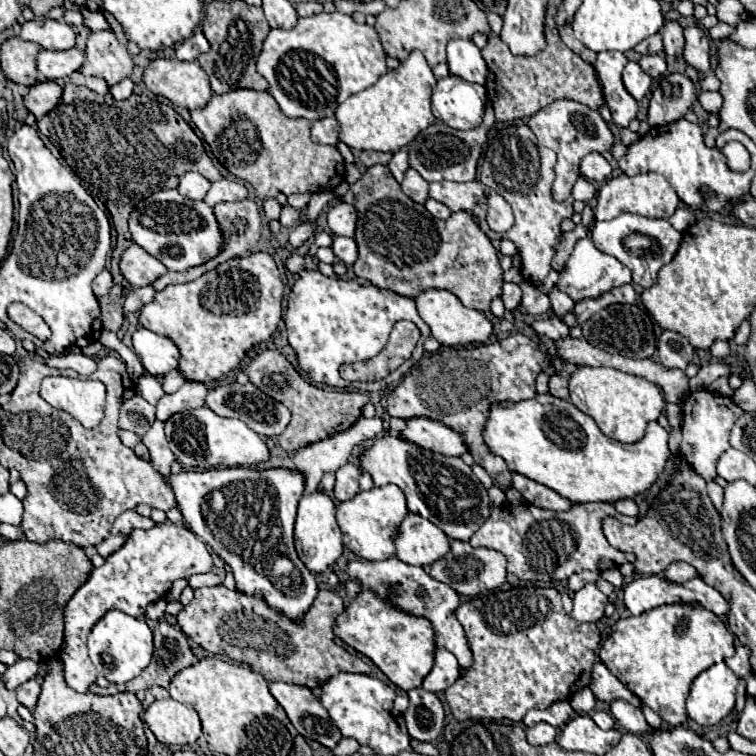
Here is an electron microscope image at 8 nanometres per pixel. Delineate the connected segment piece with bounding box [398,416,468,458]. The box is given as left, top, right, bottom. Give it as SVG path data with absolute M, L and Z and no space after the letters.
M424 416L408 418L406 428L400 430L398 436L414 446L420 446L424 450L432 450L444 456L460 458L462 454L468 452L468 446L460 432L452 430L450 426L438 420L424 418Z

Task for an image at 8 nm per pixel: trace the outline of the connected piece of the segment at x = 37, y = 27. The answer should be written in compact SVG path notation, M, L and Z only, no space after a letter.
M30 20L22 24L22 34L20 38L24 40L32 40L36 44L40 44L46 50L68 50L74 48L74 30L58 20Z

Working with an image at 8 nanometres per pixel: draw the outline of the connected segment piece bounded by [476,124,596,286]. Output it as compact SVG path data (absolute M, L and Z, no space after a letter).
M516 124L516 126L508 126L500 130L488 144L484 152L484 162L480 164L480 182L494 188L498 194L506 198L506 202L510 202L516 222L506 234L492 232L484 216L476 216L478 226L488 238L508 238L516 244L520 260L522 260L522 268L520 268L522 276L534 286L542 284L542 280L548 276L552 268L550 262L556 256L556 248L562 236L560 222L566 218L572 218L574 214L572 202L574 200L588 202L594 198L594 192L596 192L594 184L580 176L572 188L572 196L566 202L554 202L550 194L552 182L554 182L554 164L556 164L556 154L550 148L540 146L526 124Z

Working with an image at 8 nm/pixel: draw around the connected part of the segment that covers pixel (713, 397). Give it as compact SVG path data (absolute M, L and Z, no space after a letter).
M696 390L692 392L686 402L682 402L682 412L684 412L684 422L682 422L682 442L680 442L680 452L686 456L688 464L704 478L704 480L714 480L716 478L716 462L722 452L730 448L728 438L734 422L744 414L744 410L726 396L708 392L708 390Z

